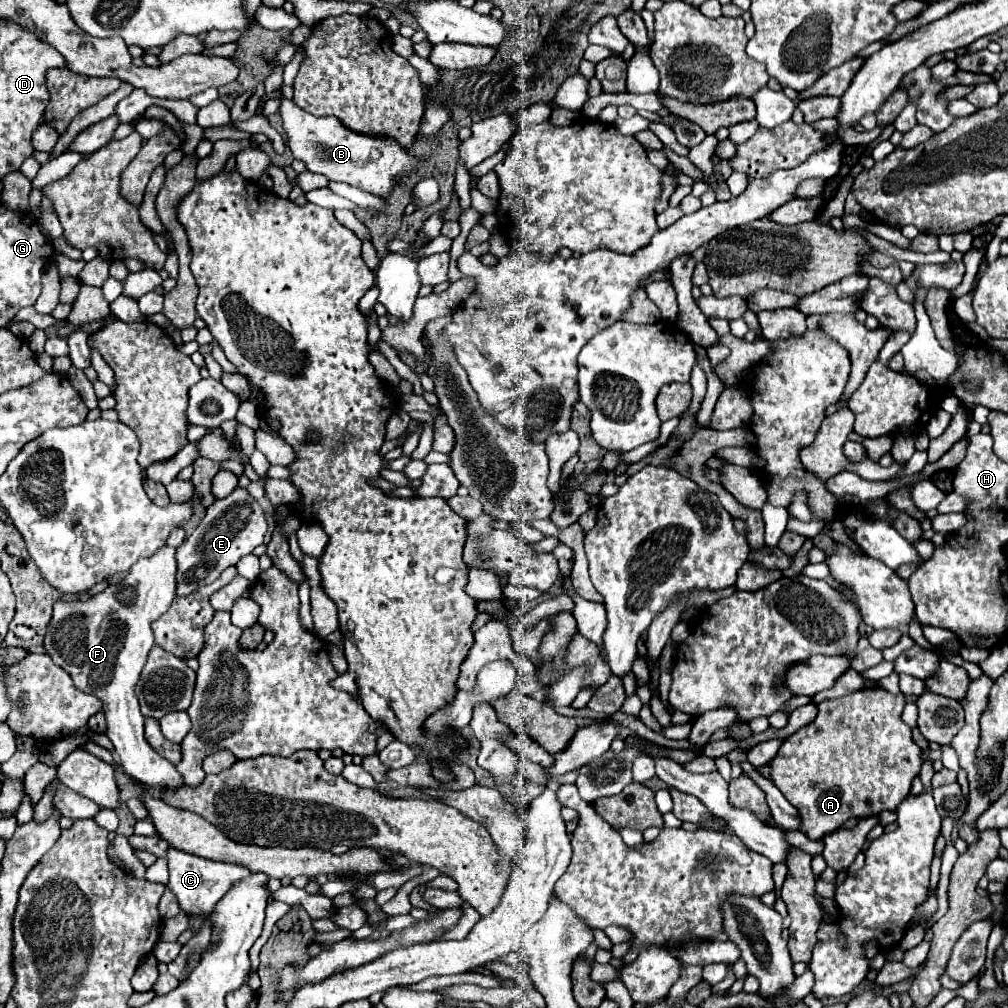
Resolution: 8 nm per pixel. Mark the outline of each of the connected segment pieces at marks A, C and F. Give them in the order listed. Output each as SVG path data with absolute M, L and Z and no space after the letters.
M881 687L855 691L839 699L827 699L819 703L819 713L813 723L801 727L781 743L777 757L769 763L773 769L771 777L787 801L799 809L803 817L801 831L805 835L811 839L821 839L823 835L843 827L849 819L873 817L885 809L895 811L897 805L909 795L911 781L919 775L923 759L921 747L911 737L911 727L907 727L901 719L903 707L903 695L891 695Z
M175 847L167 849L167 865L169 865L167 887L177 897L181 911L187 915L201 915L201 917L207 917L213 911L215 903L221 899L221 895L225 895L229 891L229 887L235 881L249 875L249 869L245 869L245 867L195 857L195 855L189 855L189 853L175 849Z
M165 545L153 557L139 559L121 583L109 585L103 593L87 601L55 603L43 645L53 661L73 677L77 689L97 695L103 701L107 737L125 771L141 783L159 785L161 789L181 787L183 779L175 765L163 759L145 741L135 685L155 645L151 623L159 619L175 599L175 571L175 549Z

